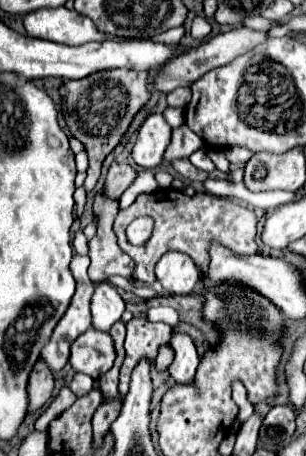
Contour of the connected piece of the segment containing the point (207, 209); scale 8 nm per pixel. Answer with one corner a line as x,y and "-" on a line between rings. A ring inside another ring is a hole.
158,189
154,193
142,193
138,195
132,207
116,215
114,233
118,237
118,245
122,247
122,251
126,251
136,261
134,277
150,285
156,281
154,265
166,251
188,253
202,275
204,267
208,267
208,243
220,243
232,251
238,251
240,255
260,253
260,245
256,243
256,215
230,199
212,197
208,193
194,193
192,197
176,189
-
140,215
150,215
154,219
154,233
144,247
132,247
126,241
124,229
132,219

